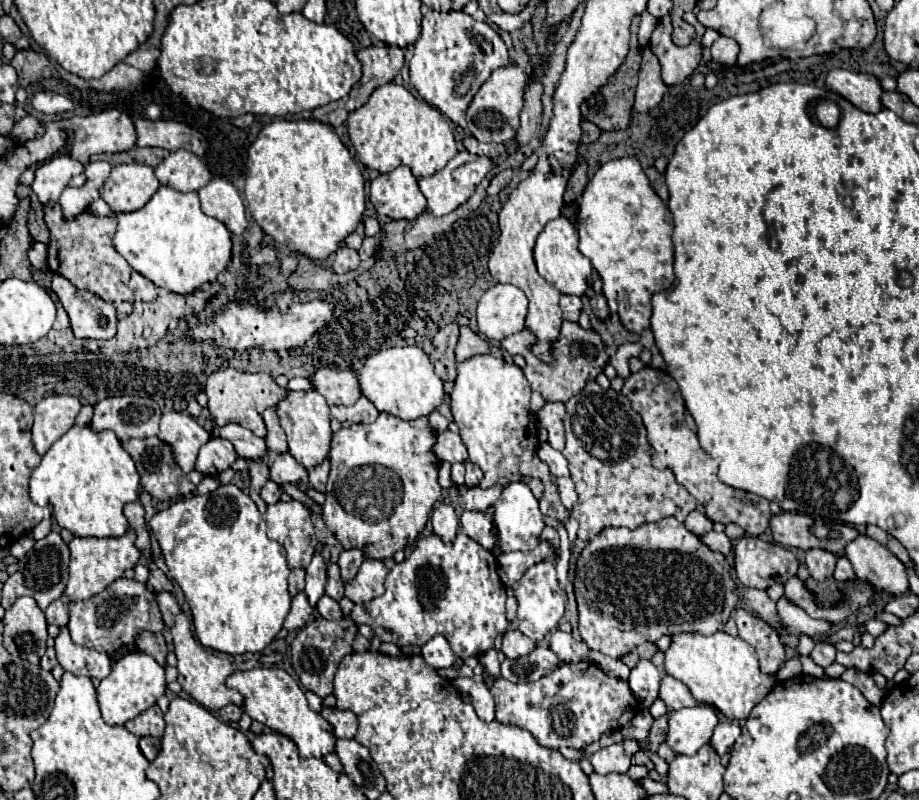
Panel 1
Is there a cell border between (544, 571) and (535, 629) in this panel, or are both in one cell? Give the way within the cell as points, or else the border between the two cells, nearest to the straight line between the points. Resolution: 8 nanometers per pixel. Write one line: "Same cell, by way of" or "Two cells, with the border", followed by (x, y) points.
Same cell, by way of (547, 598)

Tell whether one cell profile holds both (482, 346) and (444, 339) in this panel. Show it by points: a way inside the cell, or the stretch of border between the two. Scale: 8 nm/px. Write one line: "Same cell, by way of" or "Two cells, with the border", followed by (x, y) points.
Two cells, with the border (458, 362), (456, 361), (454, 349), (457, 345), (460, 325)

